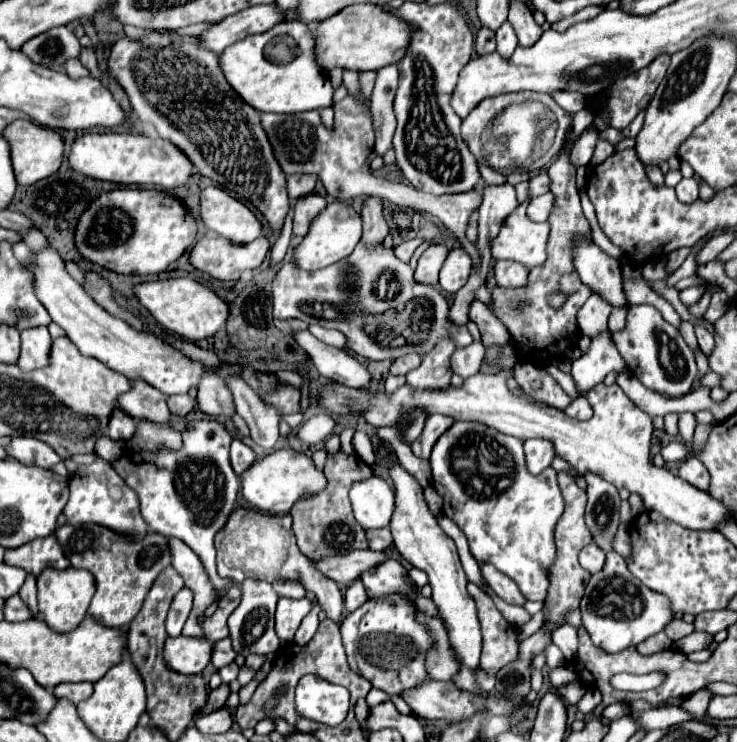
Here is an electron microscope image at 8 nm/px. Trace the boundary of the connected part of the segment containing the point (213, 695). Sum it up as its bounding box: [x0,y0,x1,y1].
[199,684,231,716]

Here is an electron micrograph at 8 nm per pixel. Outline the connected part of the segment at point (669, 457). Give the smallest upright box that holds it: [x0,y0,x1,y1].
[661,440,689,462]

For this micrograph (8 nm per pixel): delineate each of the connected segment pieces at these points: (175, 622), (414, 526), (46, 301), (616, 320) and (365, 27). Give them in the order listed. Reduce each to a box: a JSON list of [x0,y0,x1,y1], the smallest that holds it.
[[165,588,193,636],[383,460,481,694],[21,246,207,396],[608,308,628,333],[315,4,413,72]]

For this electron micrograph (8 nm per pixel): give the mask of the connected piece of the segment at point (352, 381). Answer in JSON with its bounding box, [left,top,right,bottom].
[293,330,371,388]

